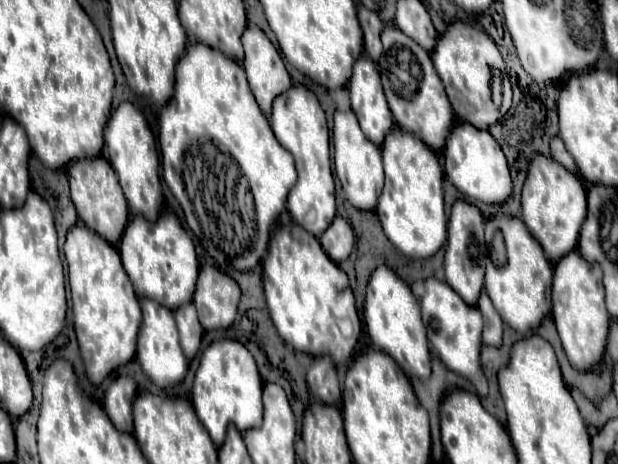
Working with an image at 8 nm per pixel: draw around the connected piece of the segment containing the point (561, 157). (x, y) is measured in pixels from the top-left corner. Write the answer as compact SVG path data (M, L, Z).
M553 137L551 139L551 157L559 163L559 165L563 165L567 171L571 171L571 173L579 173L577 171L577 165L573 163L573 157L569 155L569 151L565 149L565 145L561 143L561 139L559 137Z

